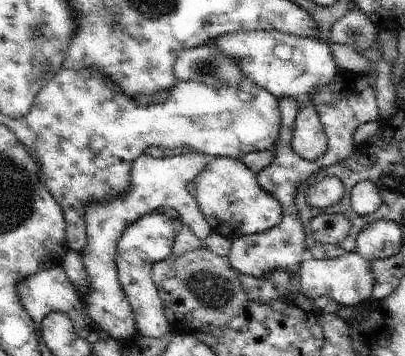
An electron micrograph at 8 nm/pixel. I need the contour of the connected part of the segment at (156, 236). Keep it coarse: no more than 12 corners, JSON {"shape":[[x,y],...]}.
{"shape":[[154,212],[127,228],[117,274],[149,338],[171,327],[152,279],[173,250],[173,222]]}

